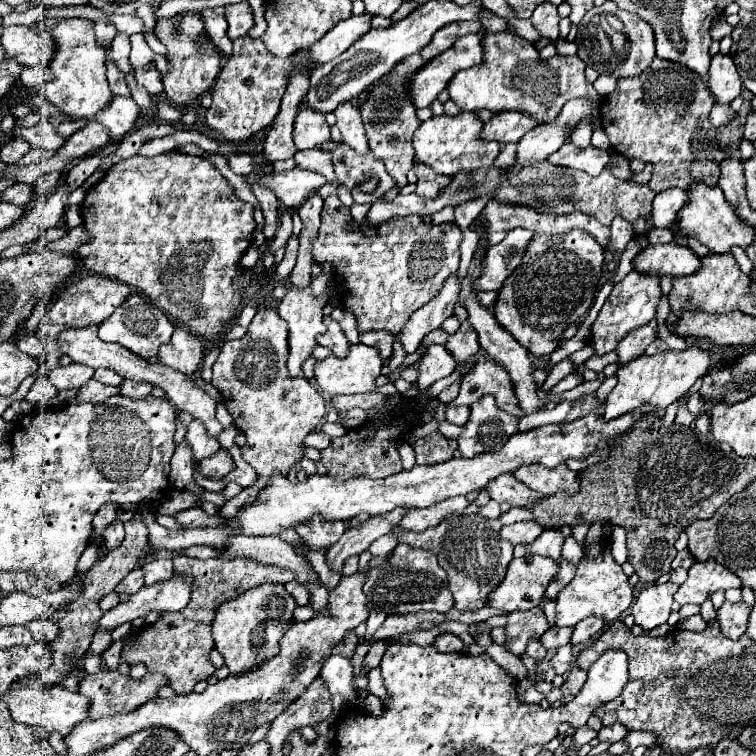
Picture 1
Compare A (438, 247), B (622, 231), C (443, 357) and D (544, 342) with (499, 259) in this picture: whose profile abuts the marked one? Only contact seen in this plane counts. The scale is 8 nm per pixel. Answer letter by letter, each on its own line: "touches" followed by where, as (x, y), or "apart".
A: apart
B: apart
C: apart
D: touches (518, 265)

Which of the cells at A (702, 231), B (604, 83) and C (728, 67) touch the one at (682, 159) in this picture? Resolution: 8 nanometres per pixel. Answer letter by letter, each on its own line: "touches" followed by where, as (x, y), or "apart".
A: touches (701, 181)
B: touches (613, 90)
C: touches (710, 93)

